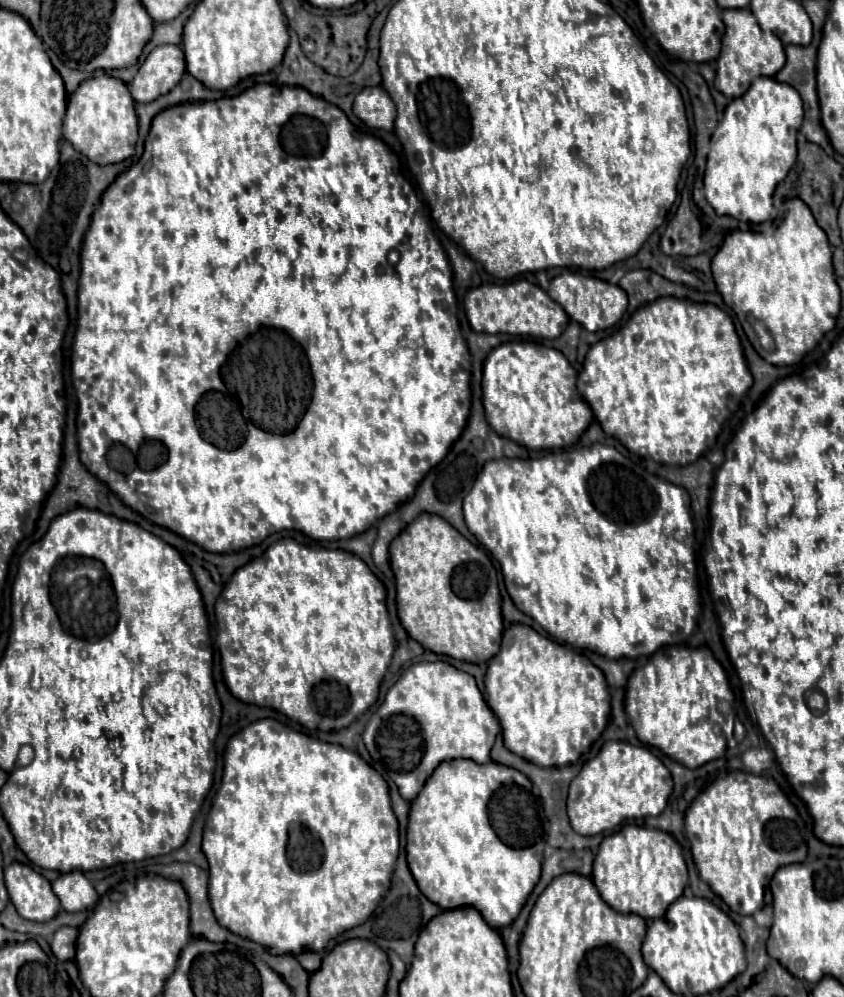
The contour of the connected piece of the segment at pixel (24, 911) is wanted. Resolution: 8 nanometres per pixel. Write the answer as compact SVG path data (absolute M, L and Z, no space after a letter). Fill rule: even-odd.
M10 863L4 869L4 881L14 903L16 911L28 921L50 921L60 909L60 901L56 899L50 881L36 873L30 865Z

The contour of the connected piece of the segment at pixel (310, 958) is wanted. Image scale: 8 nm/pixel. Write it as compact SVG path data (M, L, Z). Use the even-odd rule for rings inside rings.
M306 951L306 953L300 953L296 959L300 959L300 965L302 965L308 973L314 973L314 971L320 967L322 955L320 955L320 953L314 953L314 951Z

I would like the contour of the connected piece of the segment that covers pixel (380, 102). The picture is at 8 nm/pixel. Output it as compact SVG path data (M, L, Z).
M366 87L354 99L354 113L368 127L390 131L394 127L396 105L382 87Z

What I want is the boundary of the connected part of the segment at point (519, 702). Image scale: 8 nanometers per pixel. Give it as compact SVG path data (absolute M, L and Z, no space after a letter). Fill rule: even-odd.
M512 623L506 627L500 651L488 663L484 685L486 701L502 725L504 745L512 753L528 759L530 763L536 763L538 767L560 767L576 763L608 723L610 693L604 673L586 655L576 653L570 647L560 645L522 623Z

